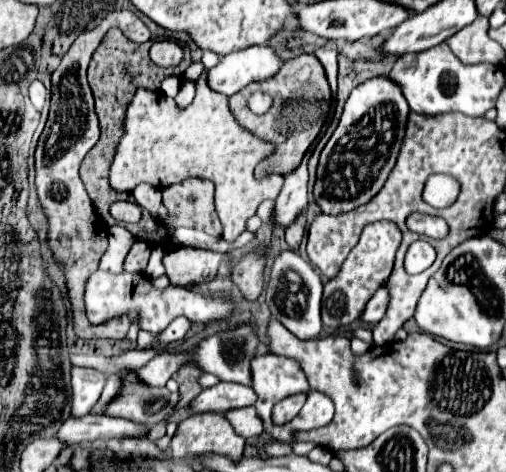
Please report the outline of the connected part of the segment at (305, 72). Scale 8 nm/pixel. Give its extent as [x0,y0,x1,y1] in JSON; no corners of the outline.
[229,55,331,179]

